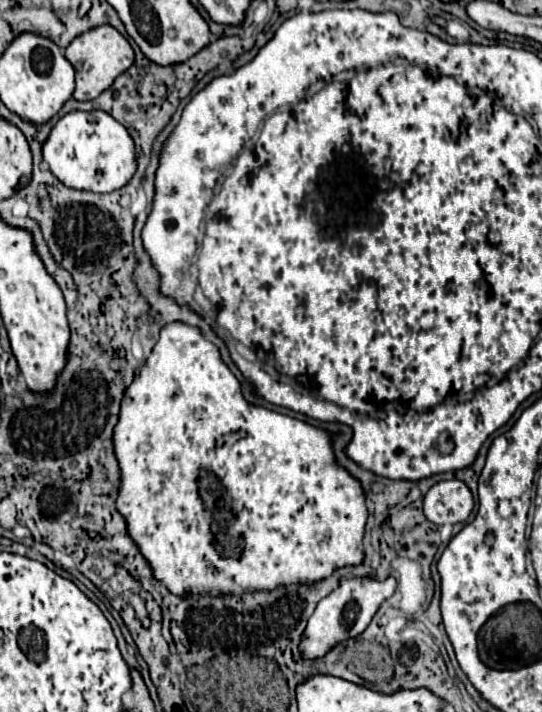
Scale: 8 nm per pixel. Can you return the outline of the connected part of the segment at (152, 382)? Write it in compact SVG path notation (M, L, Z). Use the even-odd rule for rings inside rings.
M169 323L161 329L161 337L147 359L145 365L139 367L137 379L127 387L125 399L121 403L121 419L115 427L113 435L117 459L121 465L121 491L117 499L117 509L127 521L129 535L135 539L143 557L151 563L155 579L163 581L165 587L183 595L187 591L205 595L205 593L235 593L255 591L255 589L273 589L281 583L303 583L303 581L319 581L333 573L335 567L357 565L363 559L359 549L363 527L367 519L365 497L361 495L361 485L347 471L343 471L333 457L329 435L317 427L311 427L293 417L281 415L277 411L267 411L263 407L249 405L241 395L241 385L237 377L229 371L229 367L221 361L217 347L203 339L201 331L183 323Z

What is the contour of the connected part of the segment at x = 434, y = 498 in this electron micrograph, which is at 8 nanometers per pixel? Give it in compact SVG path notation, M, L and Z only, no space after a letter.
M439 481L435 483L425 499L423 499L423 513L431 523L461 523L473 511L473 495L463 481Z

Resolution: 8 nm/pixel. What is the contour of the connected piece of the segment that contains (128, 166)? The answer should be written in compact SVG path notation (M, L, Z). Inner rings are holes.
M71 111L71 113L63 115L57 121L57 125L51 129L47 141L43 143L43 159L49 163L51 173L65 187L85 189L85 191L93 191L93 193L109 193L109 191L121 189L133 177L133 173L137 169L133 139L129 137L127 129L105 111Z

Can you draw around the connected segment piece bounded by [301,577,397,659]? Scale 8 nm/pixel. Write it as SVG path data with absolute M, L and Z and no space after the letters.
M341 577L337 589L319 601L315 613L311 615L311 619L307 623L305 639L301 643L303 657L307 657L307 659L321 657L335 643L363 633L365 627L371 623L373 615L377 613L379 605L395 593L395 585L397 585L397 581L393 577L387 577L383 581L379 581L375 577L351 577L351 579Z

